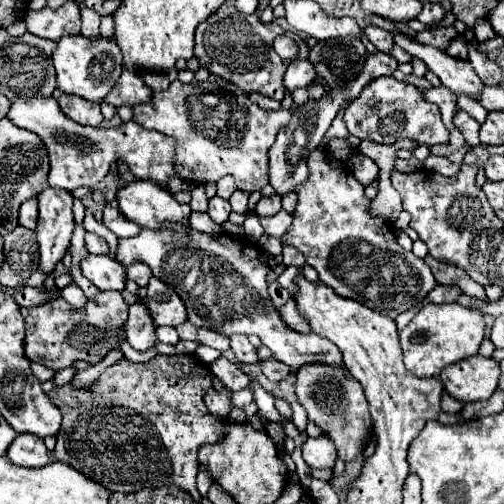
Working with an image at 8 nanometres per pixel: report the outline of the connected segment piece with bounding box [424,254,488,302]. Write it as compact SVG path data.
M430 254L424 260L430 266L430 270L432 270L432 274L434 274L434 278L436 278L438 284L442 284L442 286L458 286L462 290L462 294L488 302L488 298L484 294L484 286L480 286L478 282L474 282L462 268L456 268L454 264L440 262L440 260L432 258Z

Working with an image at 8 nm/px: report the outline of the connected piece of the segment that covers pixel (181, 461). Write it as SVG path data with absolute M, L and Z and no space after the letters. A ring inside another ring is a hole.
M190 354L180 356L156 356L150 362L132 362L122 358L110 366L94 384L94 390L74 390L70 384L56 386L48 392L48 398L62 410L62 428L56 436L56 458L90 480L102 484L108 492L138 492L142 488L160 488L176 484L200 500L196 490L198 472L198 448L202 444L220 442L226 434L222 420L214 418L206 404L204 394L212 388L212 372L206 364Z

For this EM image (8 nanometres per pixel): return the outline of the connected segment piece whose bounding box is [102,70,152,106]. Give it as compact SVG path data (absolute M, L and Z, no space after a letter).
M124 70L124 76L120 76L112 92L108 92L108 96L104 96L102 102L112 106L122 106L122 104L132 106L132 104L144 104L148 96L152 96L152 90L142 82L142 78L138 74L132 74L130 70Z

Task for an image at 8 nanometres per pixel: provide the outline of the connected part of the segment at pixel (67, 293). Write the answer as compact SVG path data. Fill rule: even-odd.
M72 282L70 286L66 286L64 290L60 290L60 296L64 298L64 300L68 300L68 304L72 304L72 306L82 306L82 304L86 304L86 296L84 296L84 292Z

